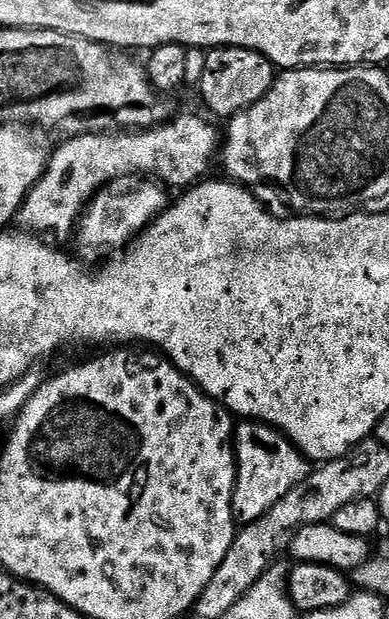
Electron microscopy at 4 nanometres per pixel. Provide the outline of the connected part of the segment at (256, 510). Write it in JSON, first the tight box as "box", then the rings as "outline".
{"box":[233,420,311,524],"outline":[[[241,420],[233,431],[233,447],[237,453],[237,479],[233,493],[233,521],[237,524],[248,524],[259,520],[291,488],[307,480],[311,463],[286,434],[268,426],[266,422]]]}

